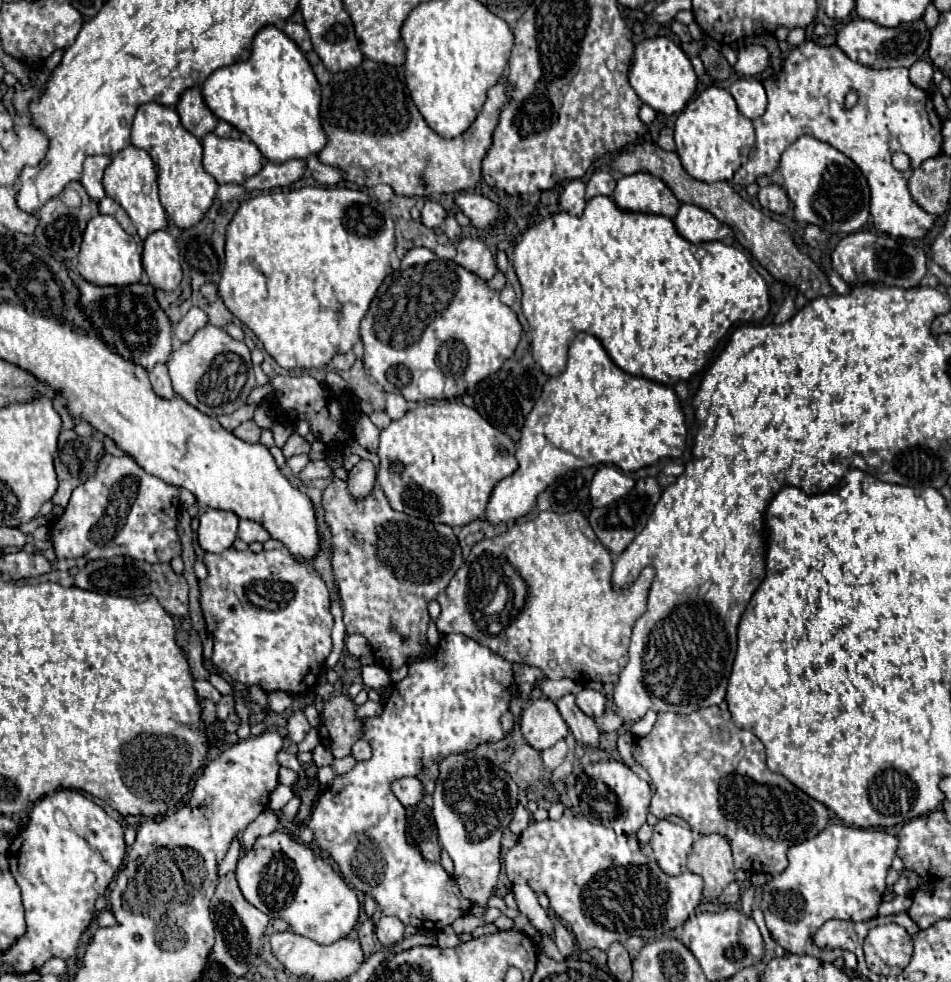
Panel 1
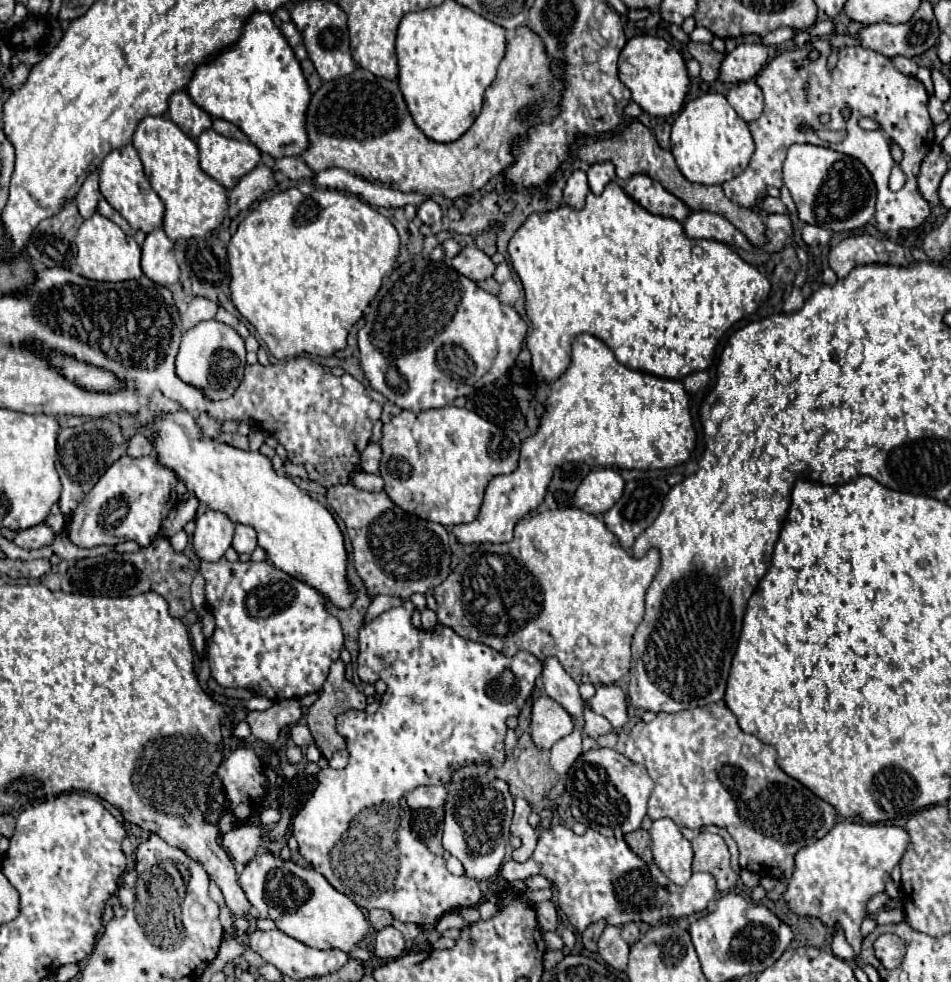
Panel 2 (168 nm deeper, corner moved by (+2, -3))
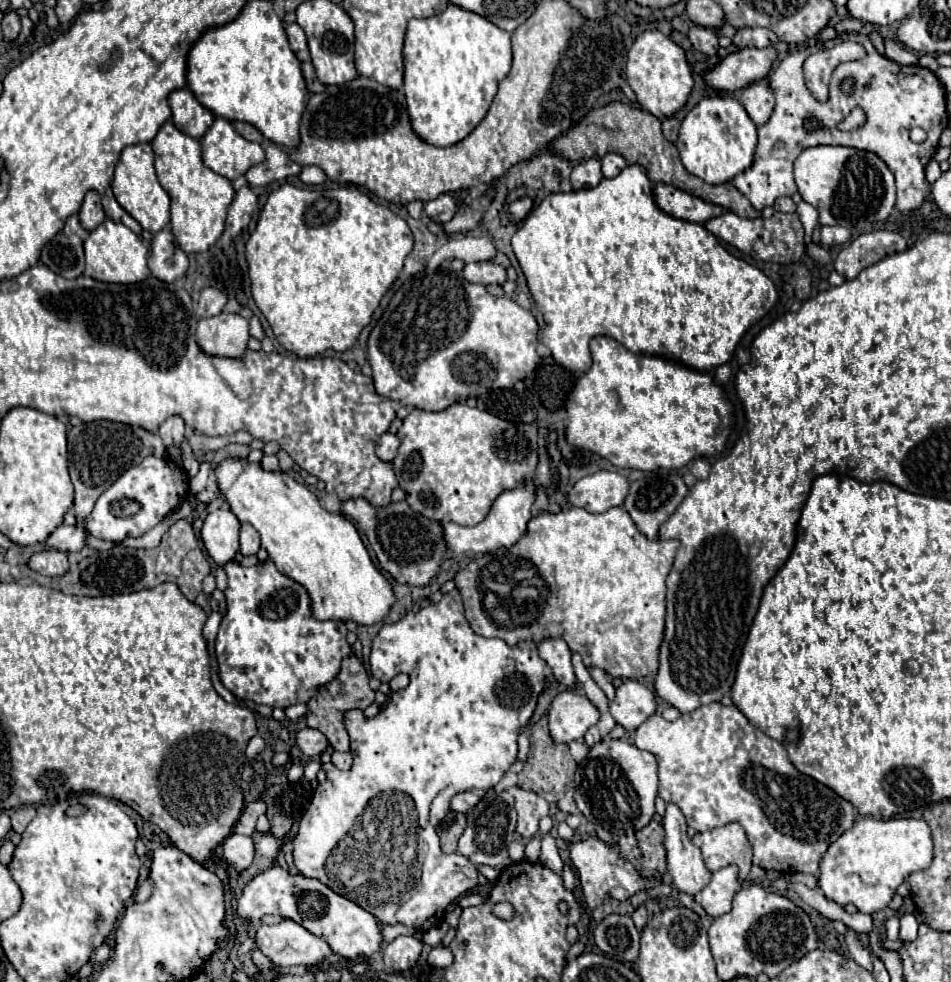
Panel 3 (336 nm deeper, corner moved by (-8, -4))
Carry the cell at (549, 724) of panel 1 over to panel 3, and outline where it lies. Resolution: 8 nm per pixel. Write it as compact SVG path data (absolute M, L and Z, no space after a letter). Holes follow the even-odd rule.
M561 692L549 708L549 732L555 742L571 742L585 736L597 724L599 712L593 702L579 692Z

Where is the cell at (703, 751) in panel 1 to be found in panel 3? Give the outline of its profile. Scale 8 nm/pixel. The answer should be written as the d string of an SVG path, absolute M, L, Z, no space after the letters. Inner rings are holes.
M711 702L691 714L667 722L661 714L653 714L635 730L635 746L651 752L659 764L659 796L665 802L675 802L687 818L687 824L697 832L707 832L729 822L739 822L753 846L753 864L763 870L805 872L819 876L819 862L829 844L843 832L851 830L855 822L855 808L851 802L835 794L825 784L799 772L785 748L755 728L735 706Z

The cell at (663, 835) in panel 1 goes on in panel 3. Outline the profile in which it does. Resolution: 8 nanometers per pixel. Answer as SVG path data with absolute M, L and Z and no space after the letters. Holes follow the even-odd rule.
M667 804L667 812L663 816L663 826L667 832L665 848L667 848L667 872L671 876L671 884L685 894L695 896L709 884L711 872L705 868L701 858L701 850L691 844L687 836L687 822L677 808L677 804Z

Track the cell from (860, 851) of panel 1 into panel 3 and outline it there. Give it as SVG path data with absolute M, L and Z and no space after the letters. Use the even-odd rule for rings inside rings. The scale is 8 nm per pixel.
M859 818L855 822L855 826L847 832L843 832L839 836L839 840L835 840L827 854L821 860L821 876L819 876L819 888L825 892L827 900L837 902L839 906L847 906L847 904L855 904L859 912L879 912L883 910L897 886L913 872L925 870L933 860L933 840L931 840L931 830L927 826L927 822L921 820L913 820L913 818L891 818L891 820L875 820L875 818Z

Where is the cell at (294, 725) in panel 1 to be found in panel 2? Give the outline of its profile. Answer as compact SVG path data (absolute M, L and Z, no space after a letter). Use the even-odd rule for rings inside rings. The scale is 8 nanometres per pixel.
M297 723L297 725L291 727L291 739L293 739L293 743L295 743L297 747L301 747L301 749L305 749L307 745L313 743L313 737L311 737L309 727L307 727L305 723Z

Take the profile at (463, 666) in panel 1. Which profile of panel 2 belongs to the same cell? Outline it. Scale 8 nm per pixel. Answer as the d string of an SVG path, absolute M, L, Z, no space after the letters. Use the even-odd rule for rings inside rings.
M405 601L359 631L357 675L367 683L383 679L387 691L373 715L365 711L345 711L337 717L337 733L343 735L345 741L349 739L349 765L339 771L321 769L317 773L317 789L293 819L293 837L299 841L299 851L313 869L359 907L379 907L401 923L435 927L445 913L477 907L481 903L481 891L477 881L451 875L445 869L445 859L429 853L429 849L411 835L411 811L405 803L405 795L421 785L449 783L451 769L465 763L491 761L493 767L501 767L505 761L505 719L519 715L543 665L535 655L525 651L509 659L483 643L459 637L451 627L437 625L431 633L417 631L411 625L411 613L413 605Z

